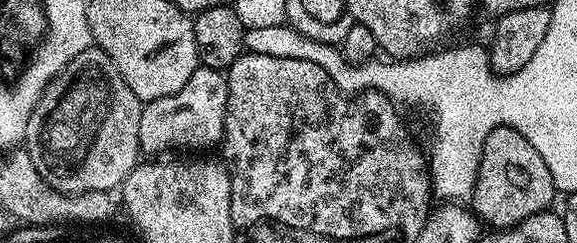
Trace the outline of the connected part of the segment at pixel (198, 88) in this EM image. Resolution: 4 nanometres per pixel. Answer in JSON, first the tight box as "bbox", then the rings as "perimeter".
{"bbox":[139,65,228,158],"perimeter":[[[200,65],[175,95],[167,95],[148,101],[141,114],[141,130],[139,131],[140,153],[155,158],[160,154],[171,154],[174,148],[211,148],[223,139],[225,126],[225,106],[228,105],[228,84],[226,75],[217,68]]]}

